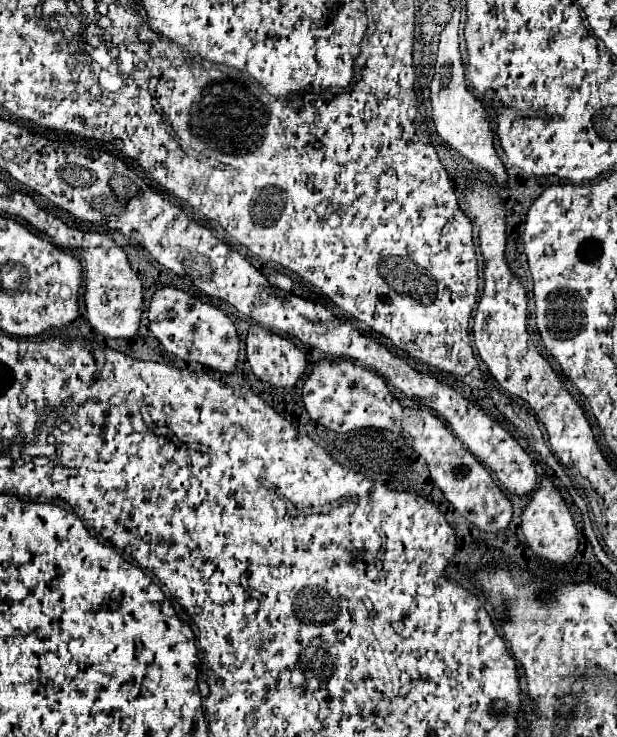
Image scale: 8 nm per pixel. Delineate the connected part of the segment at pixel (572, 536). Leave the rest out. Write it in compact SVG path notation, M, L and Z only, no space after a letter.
M543 480L539 484L539 488L531 494L531 502L527 504L527 508L523 512L521 528L523 528L527 544L539 558L565 566L579 554L579 536L581 534L573 522L573 516L571 516L567 504L563 502L561 494L553 488L553 484L549 480Z

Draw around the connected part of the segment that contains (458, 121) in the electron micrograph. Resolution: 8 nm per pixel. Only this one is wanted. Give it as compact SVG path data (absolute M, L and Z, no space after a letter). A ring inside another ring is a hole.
M459 8L455 10L453 18L449 20L447 28L441 34L439 50L437 50L437 58L435 58L435 76L433 76L429 90L431 90L433 122L435 122L437 134L451 148L455 148L463 158L467 158L473 166L489 172L497 186L501 186L501 188L507 186L509 176L505 172L503 162L495 154L493 124L489 122L483 104L477 98L475 98L475 104L465 104L465 100L473 100L473 94L467 90L465 78L463 78L463 62L461 62L461 52L459 52ZM457 104L459 104L459 110L457 110ZM461 106L465 106L465 110L461 110Z

